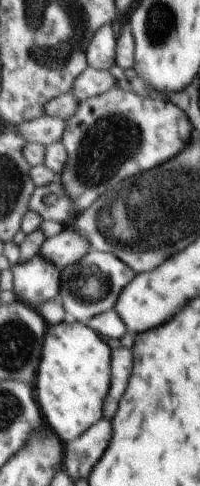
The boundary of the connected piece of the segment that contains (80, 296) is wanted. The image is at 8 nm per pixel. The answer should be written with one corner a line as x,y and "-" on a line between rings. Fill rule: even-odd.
98,251
89,252
81,261
68,265
61,271
62,283
58,300
64,305
67,319
82,324
98,313
113,309
123,288
139,274
115,254

